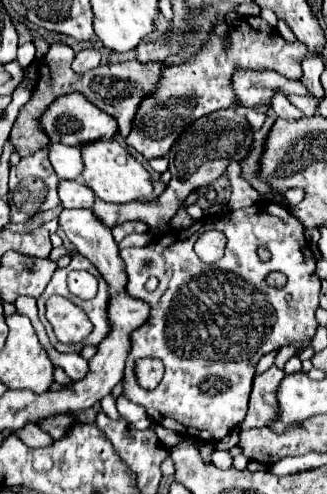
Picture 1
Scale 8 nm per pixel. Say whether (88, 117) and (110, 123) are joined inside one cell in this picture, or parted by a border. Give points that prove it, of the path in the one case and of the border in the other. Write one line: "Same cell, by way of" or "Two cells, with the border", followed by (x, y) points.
Same cell, by way of (100, 124)

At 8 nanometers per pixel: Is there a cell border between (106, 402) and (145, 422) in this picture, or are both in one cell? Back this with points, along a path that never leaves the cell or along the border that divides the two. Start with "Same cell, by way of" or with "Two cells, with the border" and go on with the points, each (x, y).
Two cells, with the border (117, 399), (116, 406), (118, 408), (118, 412), (120, 412), (122, 416), (121, 418)

